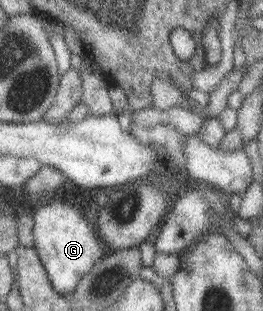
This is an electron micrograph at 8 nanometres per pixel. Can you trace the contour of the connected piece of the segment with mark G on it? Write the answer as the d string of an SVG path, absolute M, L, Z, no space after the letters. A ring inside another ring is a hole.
M50 203L44 207L35 207L32 211L33 244L40 264L44 269L51 291L64 295L72 292L78 281L94 263L106 257L109 249L100 241L96 230L90 228L88 221L70 205Z

